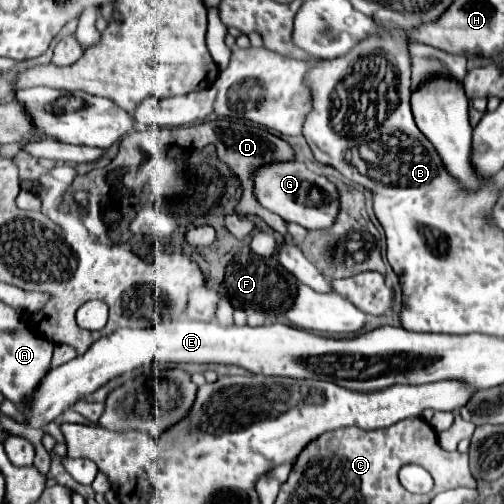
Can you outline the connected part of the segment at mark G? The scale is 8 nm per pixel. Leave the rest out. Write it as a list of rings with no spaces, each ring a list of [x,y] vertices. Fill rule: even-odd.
[[[283,162],[265,166],[265,170],[257,172],[255,178],[255,194],[257,200],[271,212],[279,214],[287,222],[295,222],[305,226],[307,230],[327,230],[335,224],[339,216],[339,190],[325,176],[313,174],[301,162]]]

